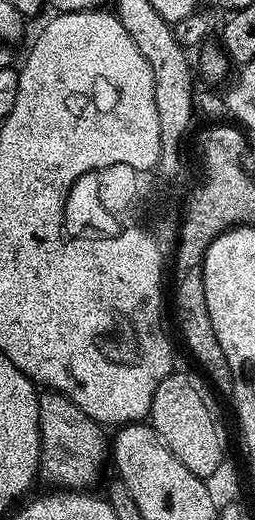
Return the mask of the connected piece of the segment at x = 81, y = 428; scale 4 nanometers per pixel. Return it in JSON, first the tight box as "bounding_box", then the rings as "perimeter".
{"bounding_box":[39,389,107,488],"perimeter":[[[46,389],[39,397],[39,418],[41,420],[41,469],[40,473],[57,482],[62,482],[65,488],[93,488],[97,477],[101,474],[105,462],[107,466],[107,434],[102,423],[95,421],[79,404],[75,404],[65,394],[57,390]]]}

